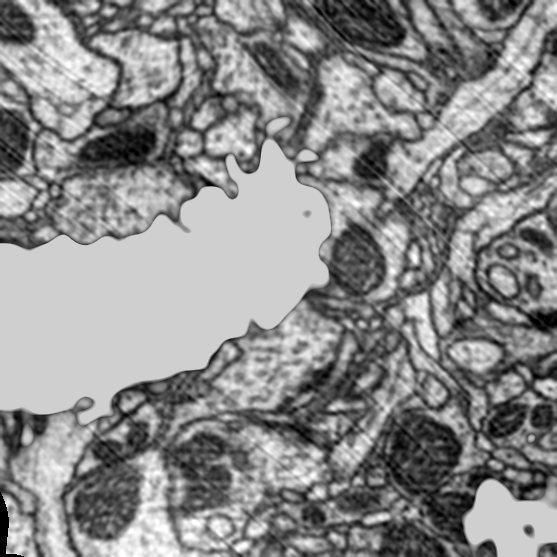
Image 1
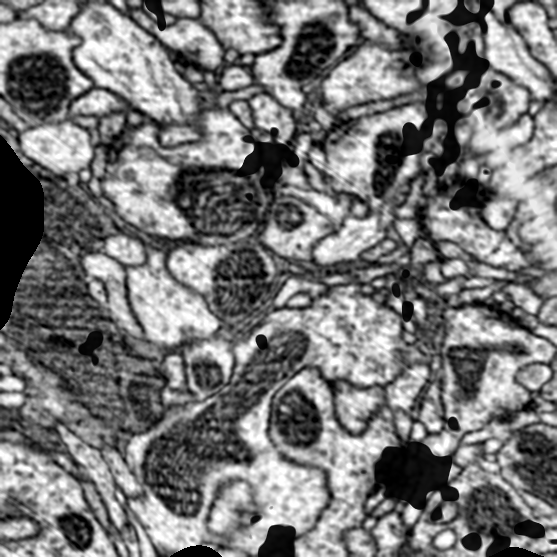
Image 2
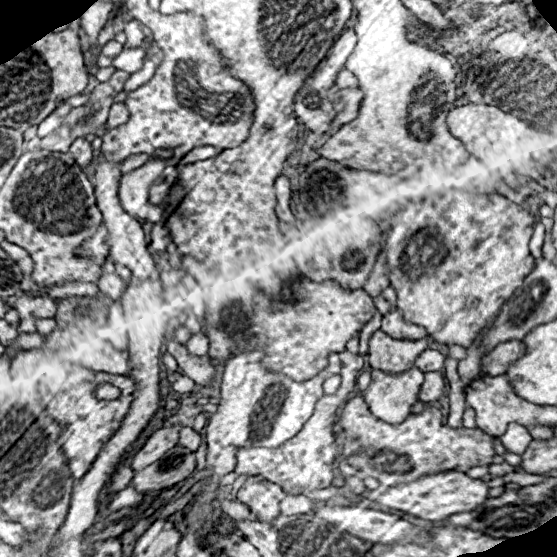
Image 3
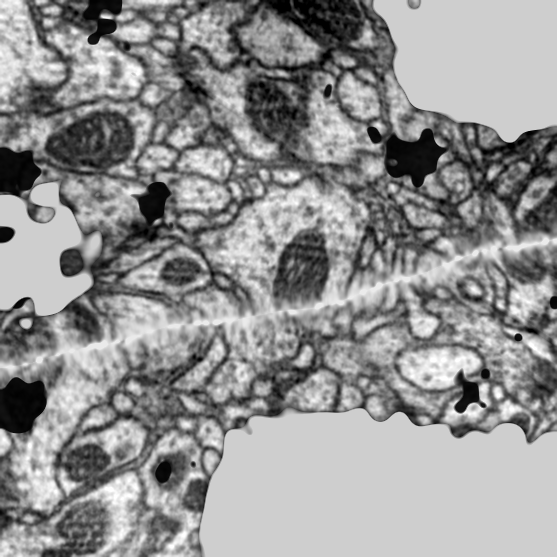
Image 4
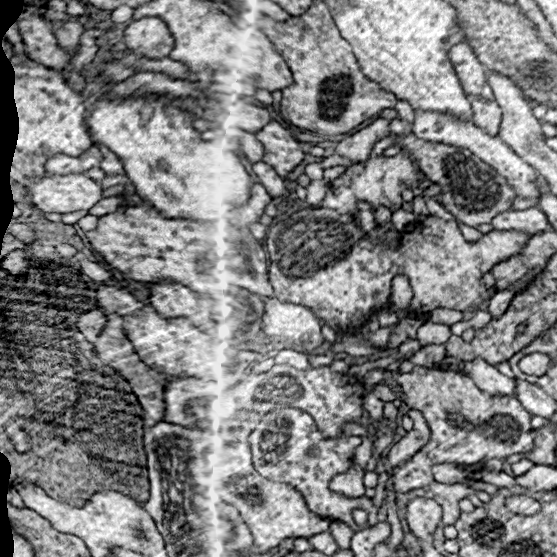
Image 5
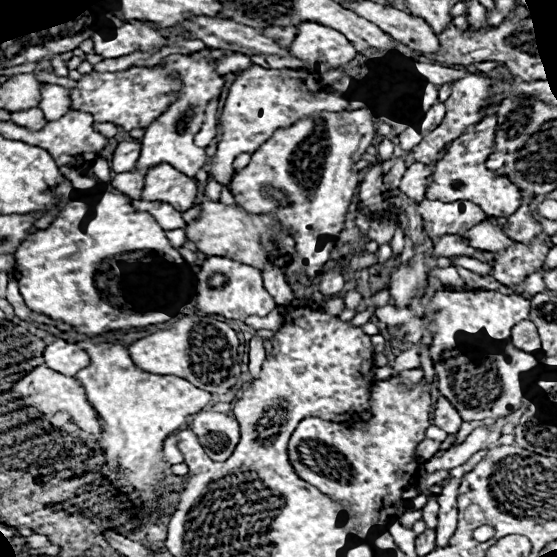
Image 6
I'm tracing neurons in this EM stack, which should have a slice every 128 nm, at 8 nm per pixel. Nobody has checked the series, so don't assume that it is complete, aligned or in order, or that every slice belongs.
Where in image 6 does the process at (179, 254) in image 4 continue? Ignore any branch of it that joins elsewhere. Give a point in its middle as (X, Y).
(230, 290)

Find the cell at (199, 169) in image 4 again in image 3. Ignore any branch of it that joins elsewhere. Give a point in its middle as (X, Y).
(391, 397)

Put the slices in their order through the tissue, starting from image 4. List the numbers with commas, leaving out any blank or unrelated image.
4, 1, 3, 6, 2, 5

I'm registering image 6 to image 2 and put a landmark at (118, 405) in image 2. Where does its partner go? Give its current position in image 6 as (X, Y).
(137, 505)

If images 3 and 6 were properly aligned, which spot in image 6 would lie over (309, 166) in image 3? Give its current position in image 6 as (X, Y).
(230, 391)

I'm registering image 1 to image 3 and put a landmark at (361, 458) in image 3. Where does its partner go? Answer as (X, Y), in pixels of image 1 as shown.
(282, 65)

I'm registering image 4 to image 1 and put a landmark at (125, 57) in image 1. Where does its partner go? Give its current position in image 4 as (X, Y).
(77, 52)

